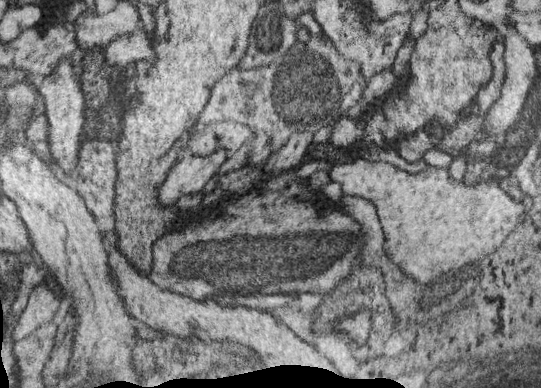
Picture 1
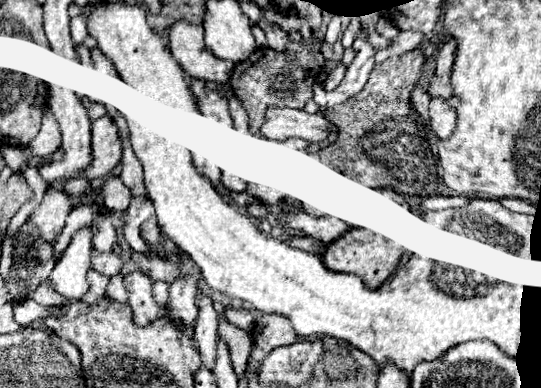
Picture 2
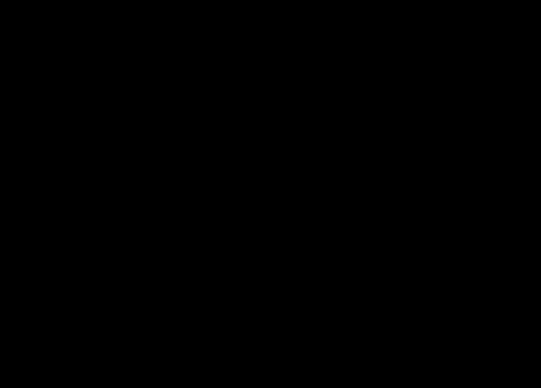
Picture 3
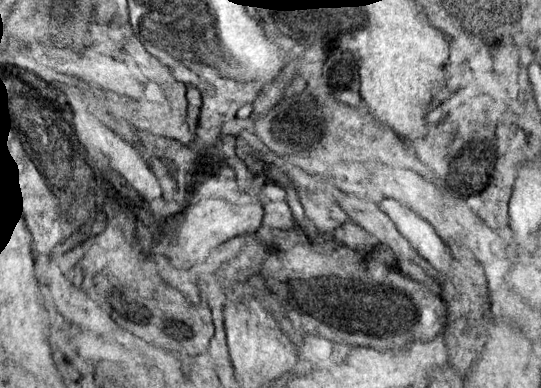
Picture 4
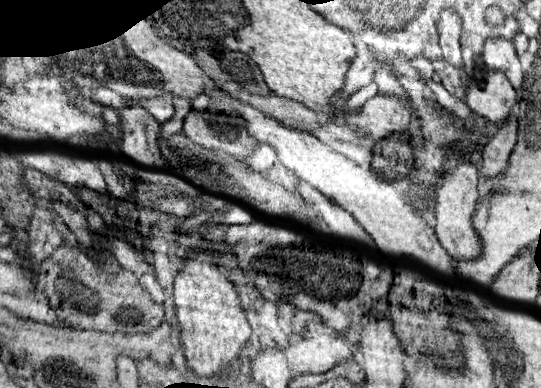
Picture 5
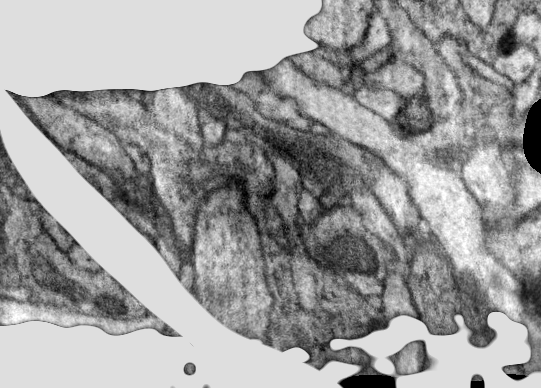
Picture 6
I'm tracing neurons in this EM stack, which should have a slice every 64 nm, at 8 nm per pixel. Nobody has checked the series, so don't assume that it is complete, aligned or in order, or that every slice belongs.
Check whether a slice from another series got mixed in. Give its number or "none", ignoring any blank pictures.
2

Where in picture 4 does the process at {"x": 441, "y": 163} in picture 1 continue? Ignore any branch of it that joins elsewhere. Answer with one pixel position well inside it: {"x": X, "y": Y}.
{"x": 106, "y": 151}

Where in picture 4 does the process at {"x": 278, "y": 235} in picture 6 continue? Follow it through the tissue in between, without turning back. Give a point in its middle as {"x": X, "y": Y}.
{"x": 364, "y": 304}

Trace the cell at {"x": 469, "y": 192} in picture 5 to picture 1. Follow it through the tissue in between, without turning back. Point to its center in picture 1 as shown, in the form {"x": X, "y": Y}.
{"x": 64, "y": 104}

